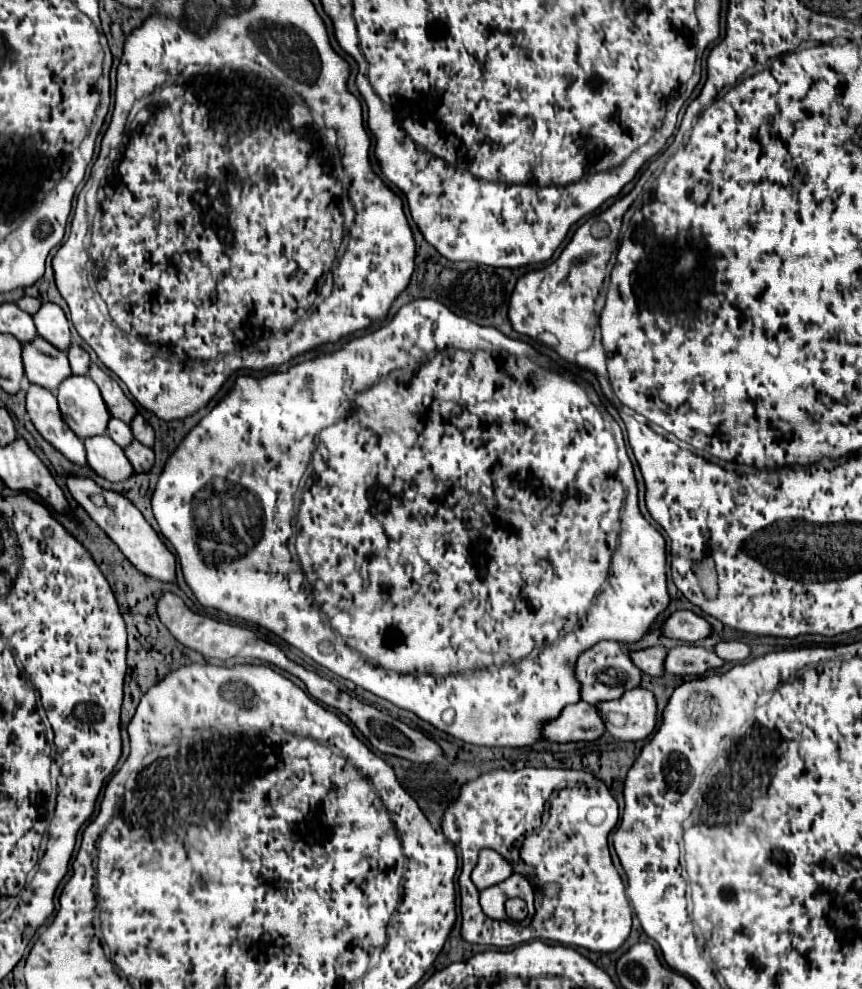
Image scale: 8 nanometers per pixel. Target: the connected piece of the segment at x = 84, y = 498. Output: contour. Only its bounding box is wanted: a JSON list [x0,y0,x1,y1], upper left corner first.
[68,480,176,582]

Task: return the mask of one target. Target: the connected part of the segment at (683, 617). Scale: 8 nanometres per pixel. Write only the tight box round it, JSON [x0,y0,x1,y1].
[662,610,712,642]

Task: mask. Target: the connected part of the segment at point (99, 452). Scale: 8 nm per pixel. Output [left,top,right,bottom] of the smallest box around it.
[84,436,134,482]

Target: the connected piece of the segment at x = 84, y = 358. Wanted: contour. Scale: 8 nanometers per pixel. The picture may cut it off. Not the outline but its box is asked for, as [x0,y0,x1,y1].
[68,344,90,376]

